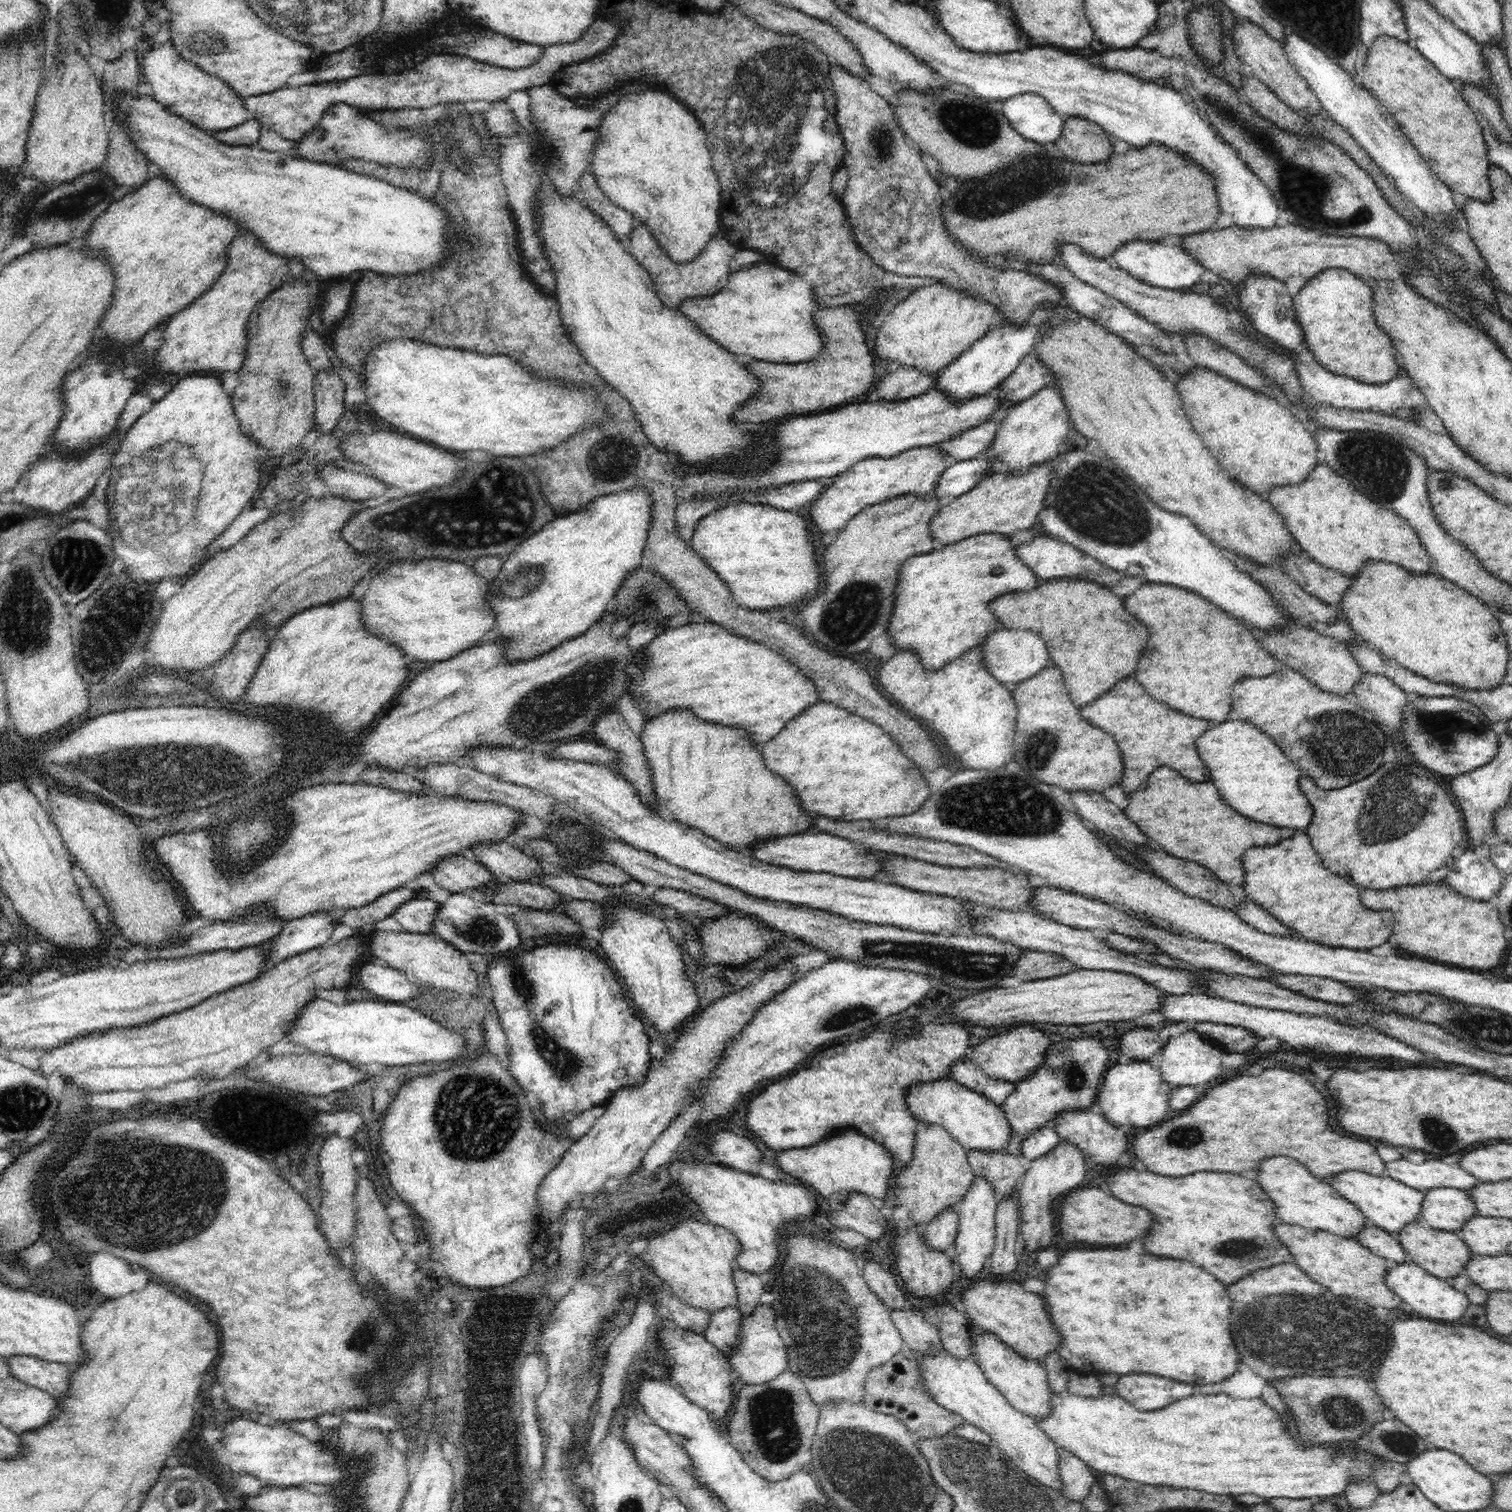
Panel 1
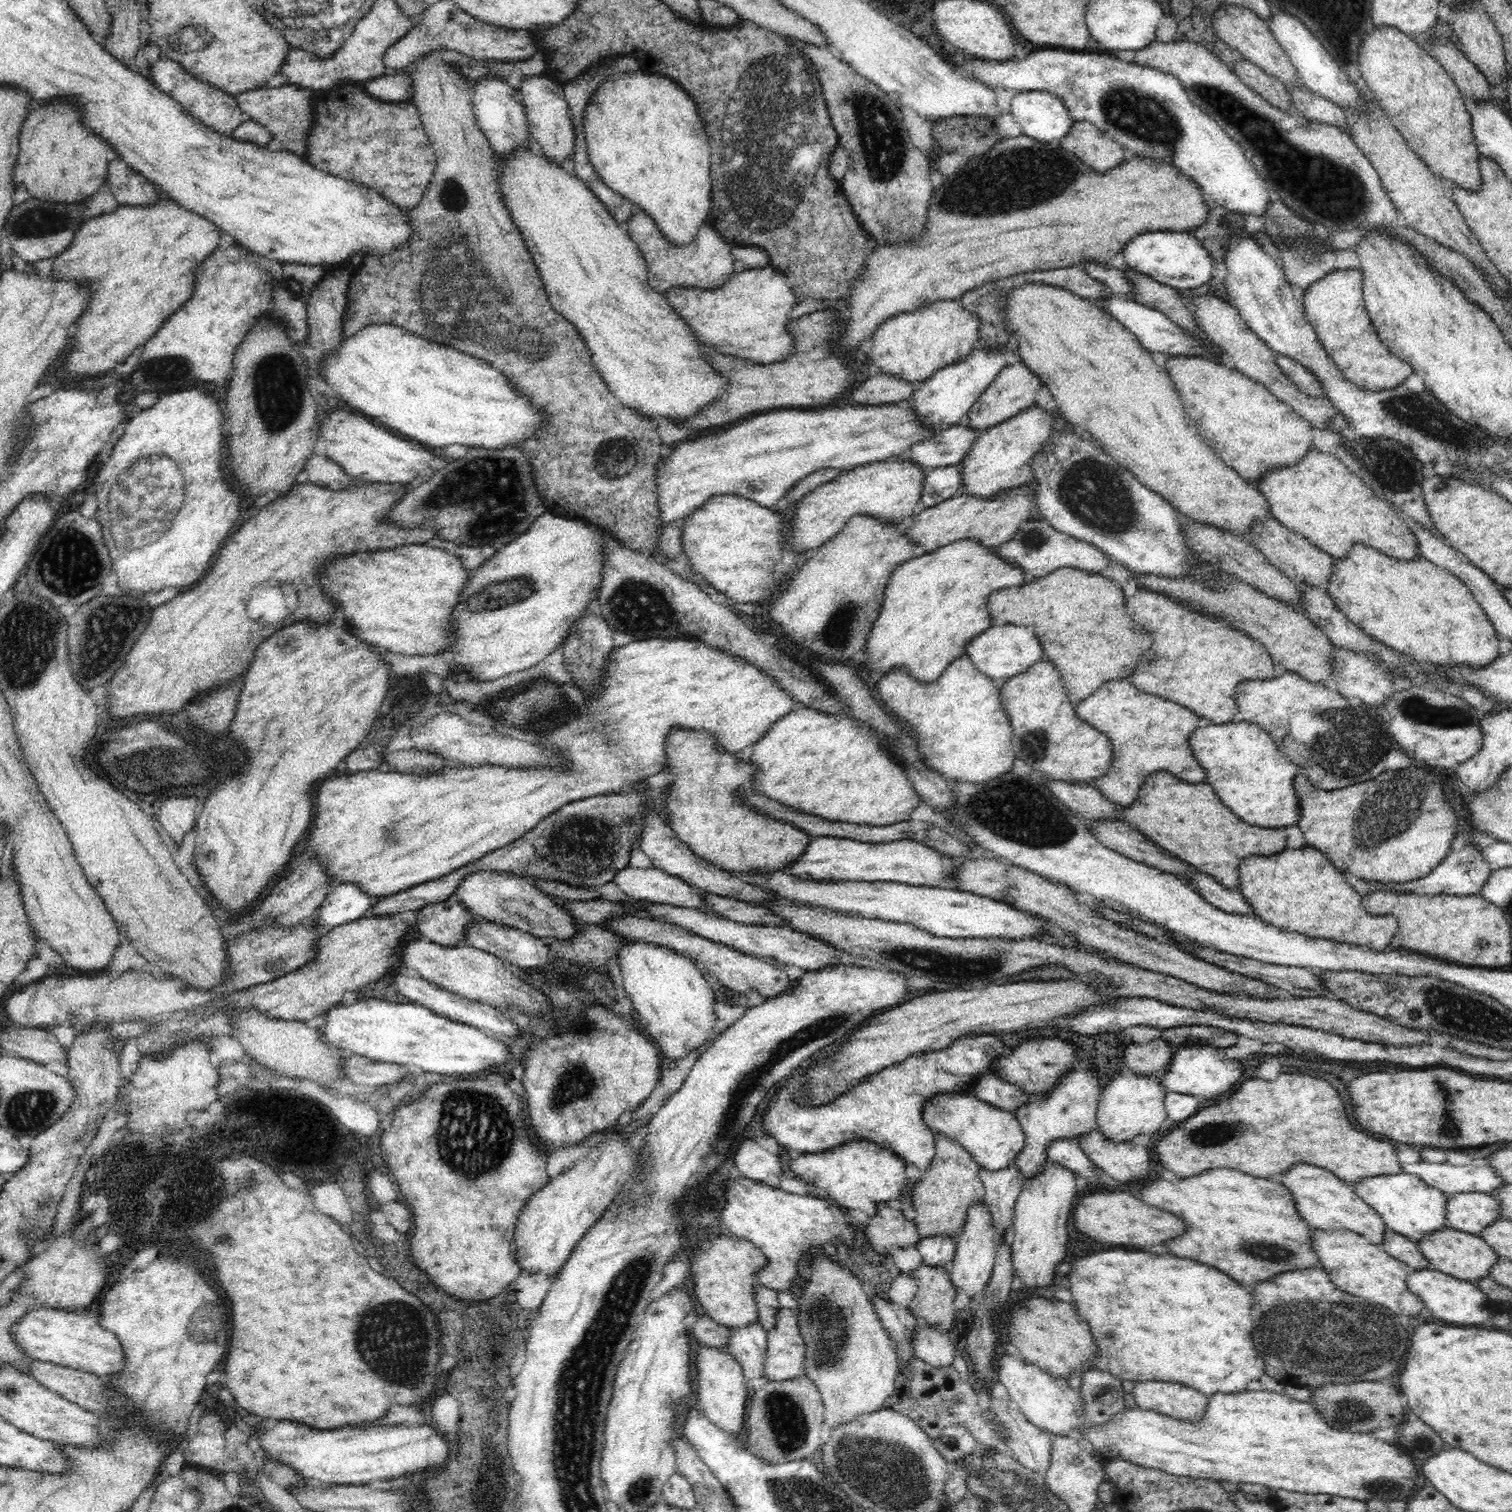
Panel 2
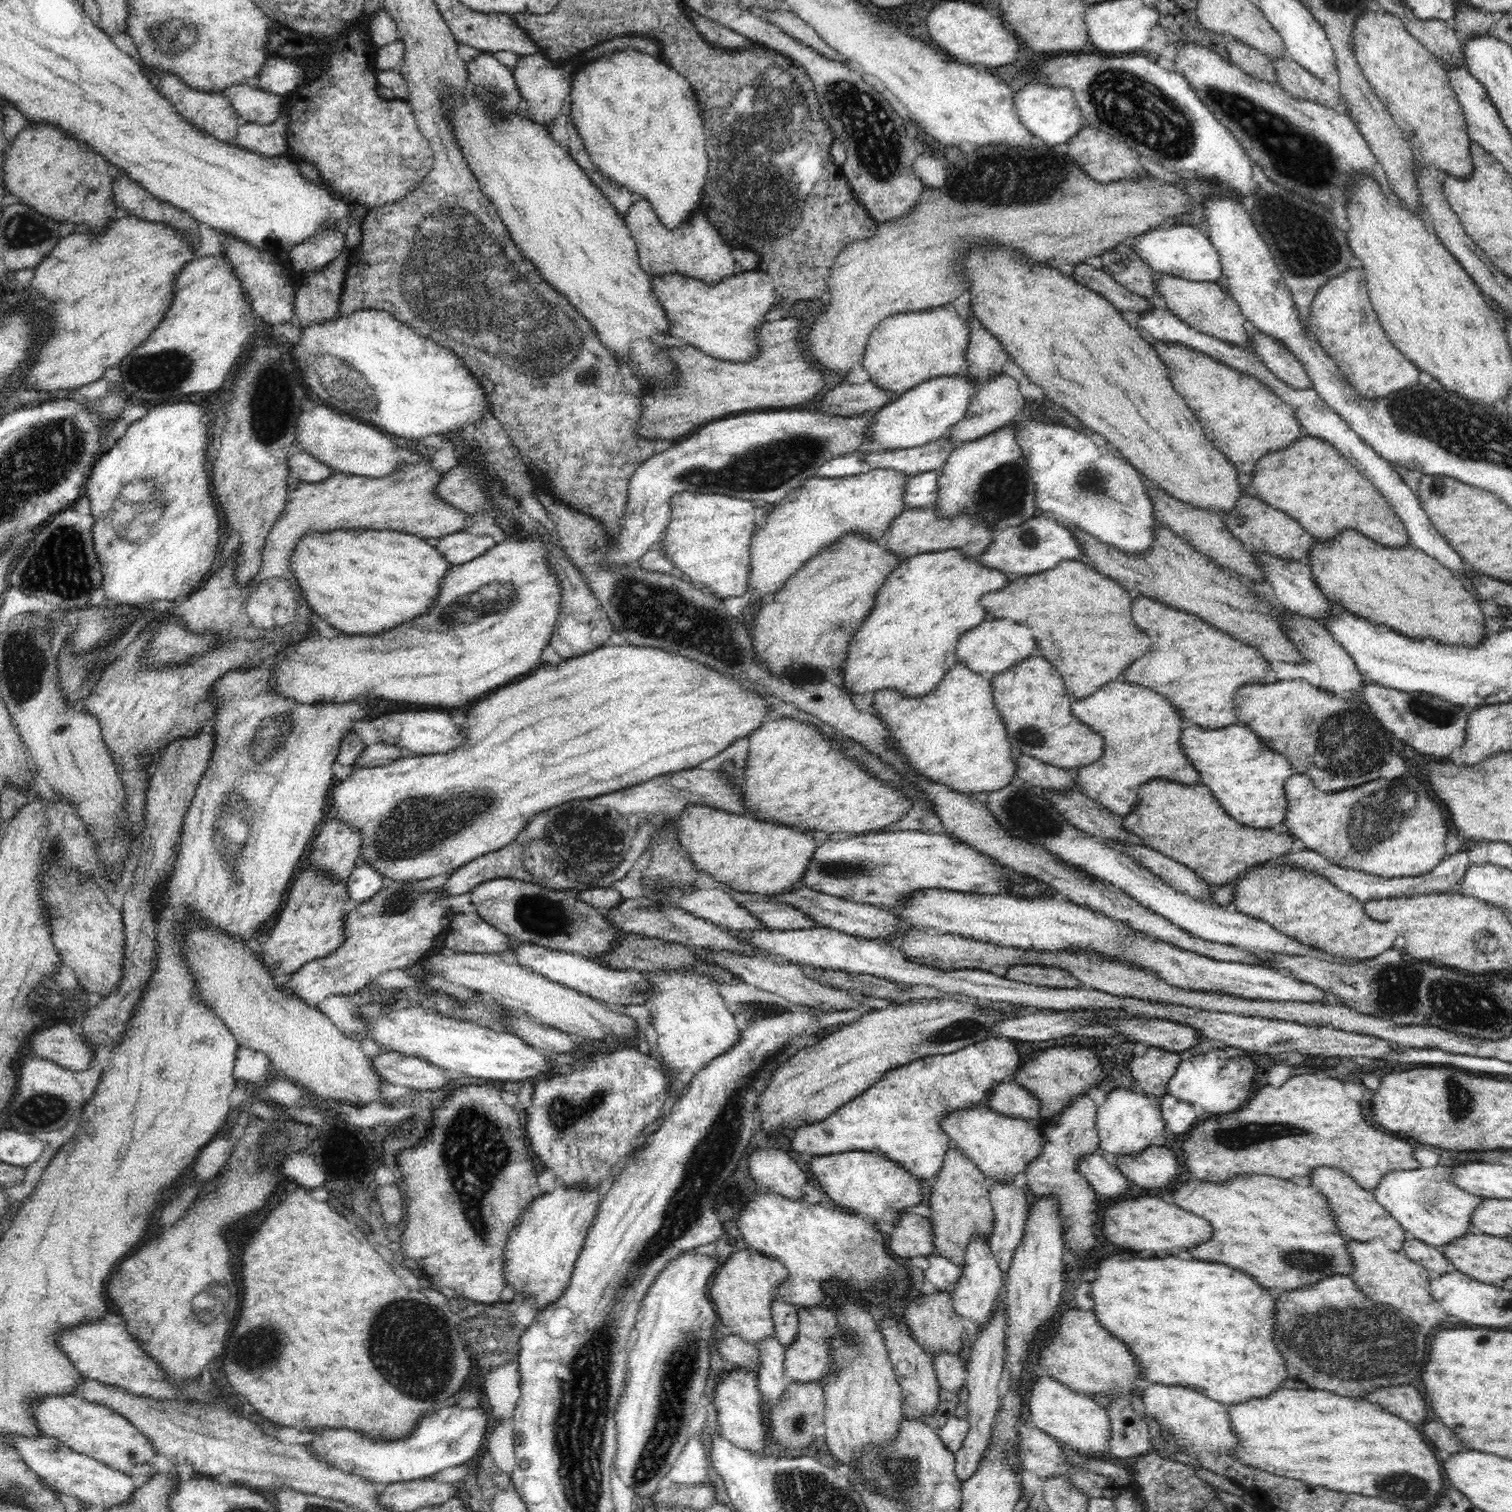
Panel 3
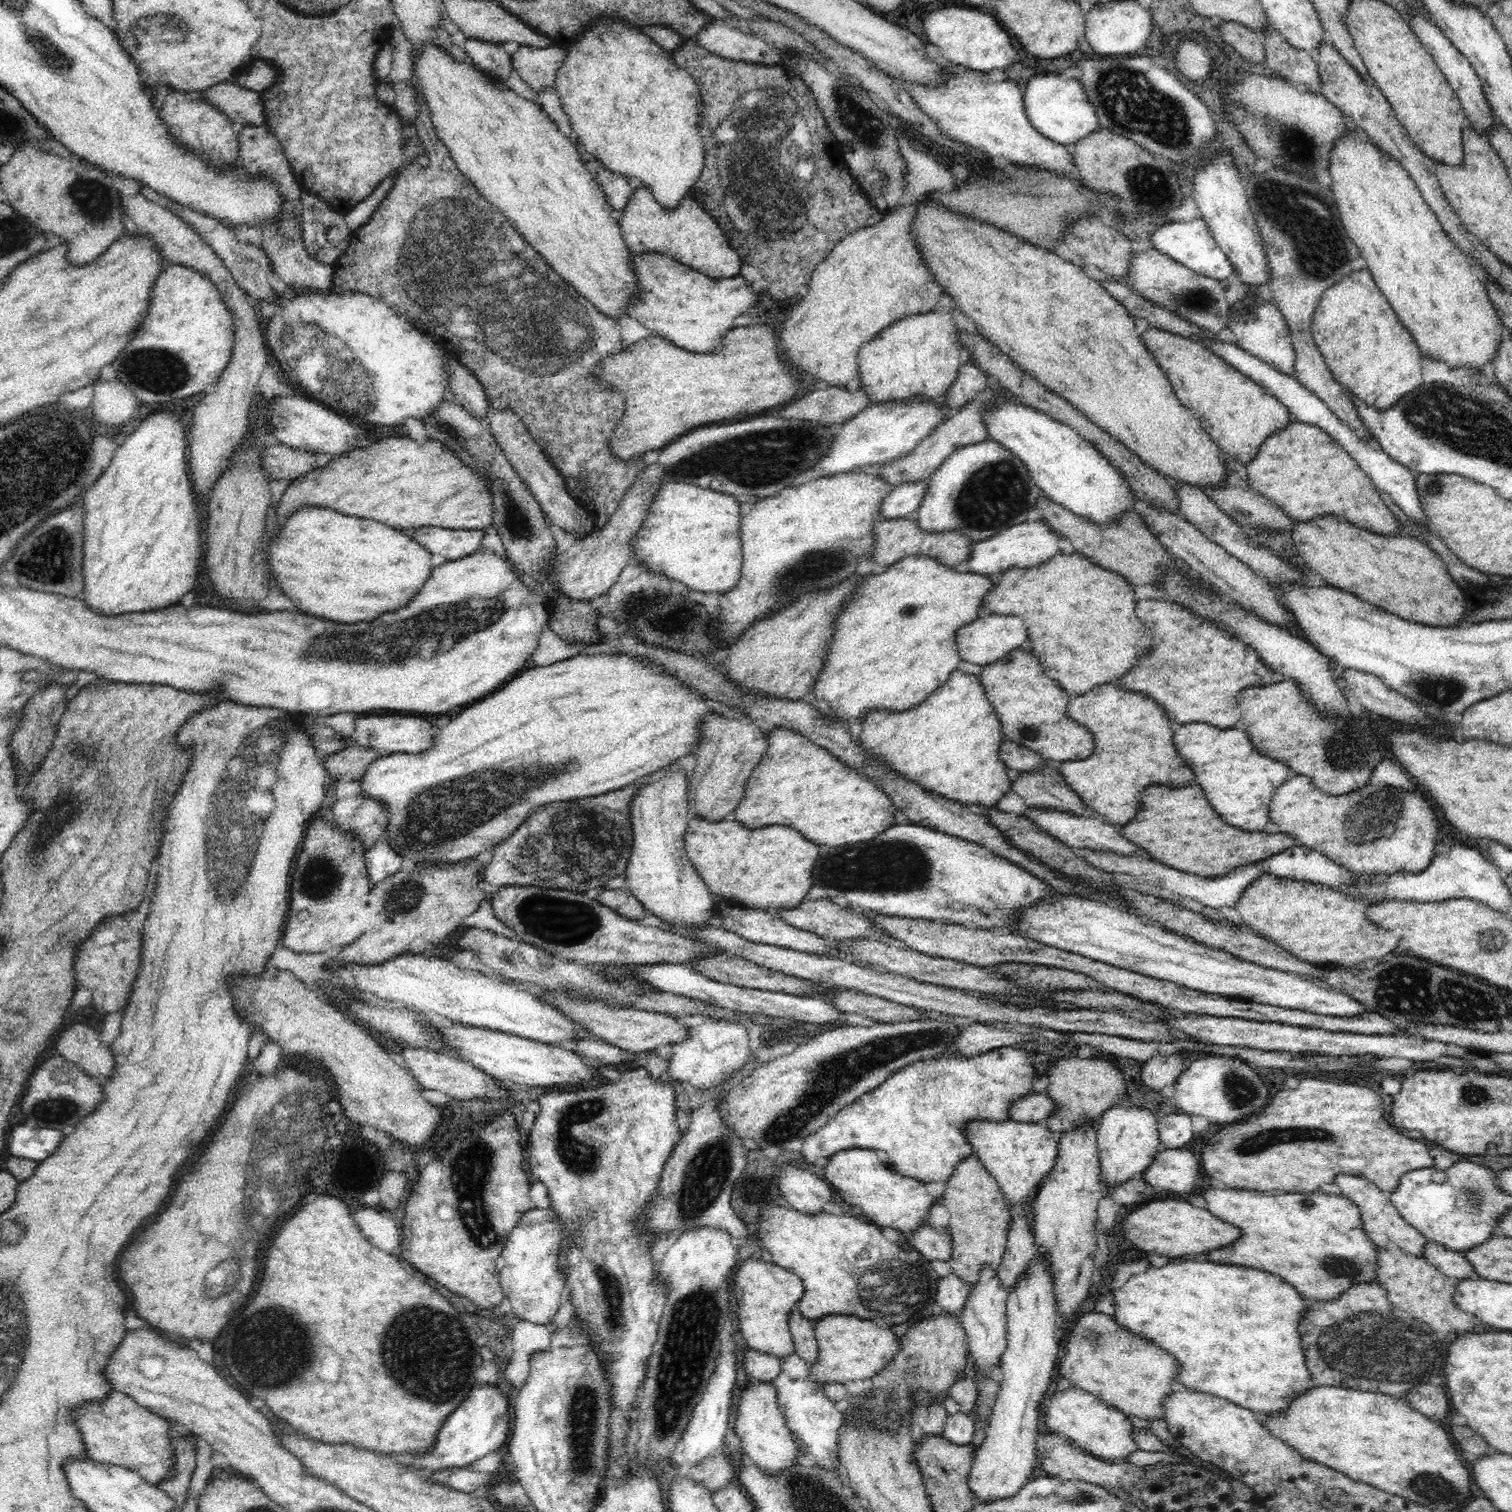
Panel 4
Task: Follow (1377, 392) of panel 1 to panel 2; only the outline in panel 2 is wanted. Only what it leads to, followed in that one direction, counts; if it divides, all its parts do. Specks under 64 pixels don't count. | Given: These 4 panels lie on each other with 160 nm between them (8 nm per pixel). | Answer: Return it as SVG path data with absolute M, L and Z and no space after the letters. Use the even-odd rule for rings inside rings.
M1275 354L1274 360L1278 367L1280 367L1281 372L1284 373L1284 376L1288 377L1289 381L1297 389L1300 389L1301 393L1311 397L1324 397L1324 389L1322 389L1321 383L1318 382L1316 375L1306 366L1282 354Z

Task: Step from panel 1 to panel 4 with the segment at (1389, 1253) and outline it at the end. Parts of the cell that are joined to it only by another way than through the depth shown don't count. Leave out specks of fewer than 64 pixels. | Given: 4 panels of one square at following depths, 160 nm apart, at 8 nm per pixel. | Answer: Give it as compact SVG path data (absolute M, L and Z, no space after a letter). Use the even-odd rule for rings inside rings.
M1427 1241L1423 1246L1422 1258L1426 1258L1442 1274L1448 1278L1476 1279L1479 1276L1473 1270L1472 1265L1464 1258L1463 1252L1448 1250L1448 1247Z

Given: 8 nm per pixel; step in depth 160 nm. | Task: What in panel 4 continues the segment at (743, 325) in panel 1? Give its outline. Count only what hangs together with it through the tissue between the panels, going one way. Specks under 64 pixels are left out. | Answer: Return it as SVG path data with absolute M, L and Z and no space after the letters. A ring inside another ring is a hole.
M630 251L629 264L640 286L636 288L637 294L629 299L625 313L636 318L642 326L654 330L656 335L686 350L716 350L721 335L734 328L734 318L746 314L748 308L755 306L760 299L742 275L710 278L659 251L641 251L640 254Z

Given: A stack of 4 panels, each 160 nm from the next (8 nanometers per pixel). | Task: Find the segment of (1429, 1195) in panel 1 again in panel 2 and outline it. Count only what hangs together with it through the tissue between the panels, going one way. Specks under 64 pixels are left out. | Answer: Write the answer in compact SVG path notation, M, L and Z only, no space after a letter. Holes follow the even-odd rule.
M1449 1193L1448 1209L1446 1214L1447 1227L1454 1230L1461 1230L1466 1233L1478 1235L1487 1229L1496 1221L1503 1218L1502 1207L1500 1207L1500 1198L1494 1198L1490 1193Z

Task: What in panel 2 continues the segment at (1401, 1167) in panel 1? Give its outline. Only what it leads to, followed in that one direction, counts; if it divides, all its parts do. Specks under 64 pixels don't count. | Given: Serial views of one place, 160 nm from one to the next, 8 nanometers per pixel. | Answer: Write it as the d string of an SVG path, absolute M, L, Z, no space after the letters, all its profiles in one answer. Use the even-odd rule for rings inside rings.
M1445 1162L1442 1164L1419 1163L1404 1164L1404 1174L1415 1174L1428 1186L1449 1193L1494 1193L1496 1189L1503 1188L1507 1182L1489 1165L1473 1163L1468 1166L1454 1166Z

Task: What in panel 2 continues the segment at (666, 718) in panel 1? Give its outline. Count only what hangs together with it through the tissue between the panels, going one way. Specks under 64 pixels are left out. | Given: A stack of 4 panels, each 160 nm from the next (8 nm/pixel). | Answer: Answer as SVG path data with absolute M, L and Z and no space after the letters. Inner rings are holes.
M674 729L668 733L666 753L666 772L671 772L674 779L664 815L674 834L702 861L731 874L771 876L799 860L813 837L788 822L748 808L736 797L736 790L752 787L756 765L740 761L730 751L720 752L712 733L692 729Z

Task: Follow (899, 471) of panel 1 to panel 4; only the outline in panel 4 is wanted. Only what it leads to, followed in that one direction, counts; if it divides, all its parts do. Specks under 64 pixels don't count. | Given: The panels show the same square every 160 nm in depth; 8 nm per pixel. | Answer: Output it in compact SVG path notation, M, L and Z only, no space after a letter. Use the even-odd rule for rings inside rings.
M858 470L852 471L850 474L836 474L835 477L830 478L817 478L804 484L795 487L786 487L780 490L778 494L758 499L758 504L754 503L754 510L744 514L744 518L740 516L740 542L742 545L743 562L741 563L740 581L736 584L736 587L731 588L730 591L726 591L722 594L722 614L718 618L718 636L722 642L732 642L734 636L742 636L742 632L746 628L755 625L756 622L760 622L762 618L770 618L772 614L776 614L778 610L784 610L784 608L791 607L798 598L802 598L804 594L826 592L830 590L832 586L838 586L840 582L848 581L848 578L852 578L856 574L856 566L865 559L866 551L872 549L876 541L873 540L874 524L876 524L876 518L878 518L878 508L880 508L880 502L884 500L884 496L888 496L888 493L892 490L892 485L886 481L886 479L880 477L878 472L870 470Z

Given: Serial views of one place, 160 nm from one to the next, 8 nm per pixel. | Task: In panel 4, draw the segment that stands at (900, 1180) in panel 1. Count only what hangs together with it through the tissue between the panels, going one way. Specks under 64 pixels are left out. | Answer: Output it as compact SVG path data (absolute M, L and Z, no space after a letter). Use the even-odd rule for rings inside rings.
M977 1157L963 1158L963 1161L955 1166L951 1177L945 1182L942 1202L950 1213L951 1257L947 1261L952 1267L952 1272L972 1287L979 1281L982 1270L986 1268L997 1270L1007 1245L1007 1232L1011 1226L1012 1212L1008 1211L1008 1201L995 1178Z

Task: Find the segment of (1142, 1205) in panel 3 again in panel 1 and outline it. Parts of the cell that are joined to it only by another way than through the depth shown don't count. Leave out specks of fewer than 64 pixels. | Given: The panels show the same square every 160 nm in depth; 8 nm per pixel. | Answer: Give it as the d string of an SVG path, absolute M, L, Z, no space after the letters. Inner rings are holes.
M1082 1188L1071 1190L1066 1193L1056 1206L1056 1217L1058 1217L1058 1228L1069 1238L1078 1242L1090 1242L1090 1244L1124 1244L1136 1238L1142 1238L1148 1228L1152 1226L1152 1214L1148 1214L1140 1206L1128 1206L1116 1198L1112 1198L1109 1192L1100 1192L1098 1188Z

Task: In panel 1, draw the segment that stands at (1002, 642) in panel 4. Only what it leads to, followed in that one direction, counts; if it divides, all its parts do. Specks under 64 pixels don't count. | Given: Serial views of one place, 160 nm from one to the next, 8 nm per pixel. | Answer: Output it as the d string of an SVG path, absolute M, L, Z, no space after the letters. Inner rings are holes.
M1008 628L994 630L990 636L984 638L980 646L983 650L982 663L986 665L990 674L1007 688L1012 688L1018 682L1032 678L1034 674L1038 674L1042 668L1050 664L1050 656L1048 656L1044 640L1032 632L1008 630Z

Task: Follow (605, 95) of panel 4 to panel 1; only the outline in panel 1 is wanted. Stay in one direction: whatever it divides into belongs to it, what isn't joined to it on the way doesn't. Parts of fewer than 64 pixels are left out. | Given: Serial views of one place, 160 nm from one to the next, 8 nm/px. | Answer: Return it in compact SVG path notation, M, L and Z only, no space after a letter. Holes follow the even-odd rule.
M646 86L640 92L622 96L603 117L597 147L594 147L592 166L604 196L627 210L637 223L644 223L660 248L678 264L696 258L720 230L720 182L712 170L711 152L704 142L706 134L690 108L671 94Z

